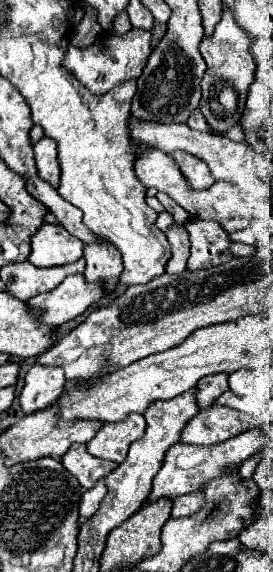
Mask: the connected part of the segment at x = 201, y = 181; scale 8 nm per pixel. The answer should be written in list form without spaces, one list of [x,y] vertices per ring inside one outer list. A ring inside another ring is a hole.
[[[171,152],[169,156],[173,156],[175,164],[183,172],[183,176],[189,180],[191,188],[203,190],[203,188],[209,188],[215,182],[207,164],[201,162],[197,156],[193,156],[189,152]]]

